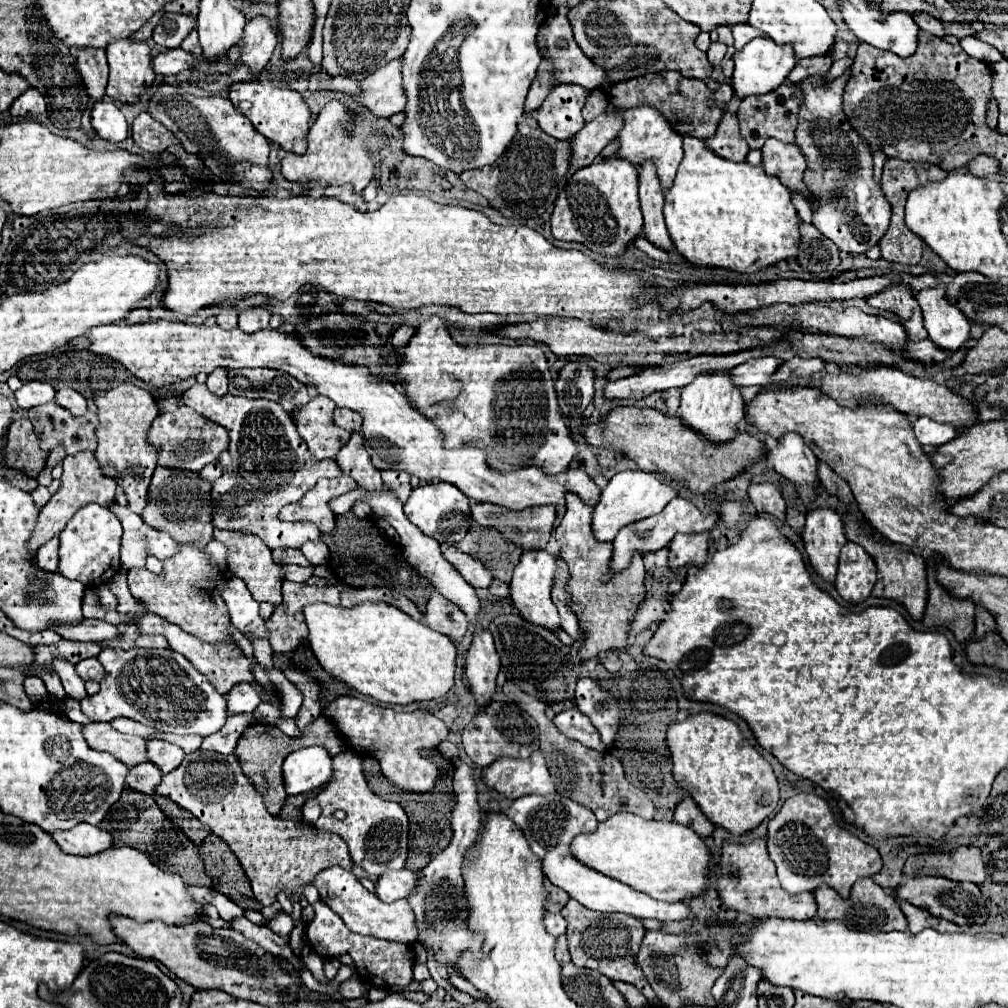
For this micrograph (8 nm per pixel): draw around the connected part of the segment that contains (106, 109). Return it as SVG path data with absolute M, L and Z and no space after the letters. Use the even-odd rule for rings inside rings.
M97 102L91 110L91 124L99 136L121 142L127 138L127 120L115 102Z

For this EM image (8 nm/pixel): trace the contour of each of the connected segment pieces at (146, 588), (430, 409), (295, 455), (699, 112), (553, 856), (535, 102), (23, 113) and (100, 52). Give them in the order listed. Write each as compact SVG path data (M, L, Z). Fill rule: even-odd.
M211 540L205 548L197 548L195 544L177 544L177 554L173 558L163 560L163 570L159 574L149 572L147 568L131 568L129 570L129 590L141 600L149 612L165 618L179 628L185 628L187 634L207 642L207 644L223 644L235 642L229 626L227 604L221 596L223 584L227 580L227 558L229 550L223 542ZM199 584L217 584L215 588L203 588Z
M431 316L429 320L425 320L415 336L409 340L409 344L405 346L405 364L401 366L401 382L403 382L403 388L405 388L405 394L409 398L409 402L421 410L429 420L433 420L437 424L437 428L441 428L441 432L445 434L445 446L447 448L457 448L461 442L463 444L477 444L479 448L483 448L489 456L489 466L491 468L497 468L497 470L509 470L509 468L517 468L517 466L541 466L545 468L545 472L563 472L567 470L567 466L571 464L571 460L577 456L577 442L571 438L571 432L569 428L565 426L563 422L563 416L559 414L557 410L557 394L555 394L555 382L551 378L551 372L549 372L549 366L547 366L547 360L545 360L545 354L541 350L541 346L503 346L503 344L497 344L497 346L459 346L445 320L441 316Z
M193 384L189 390L183 392L183 404L191 406L195 412L201 416L223 424L229 430L231 444L225 454L221 454L221 466L223 466L223 476L213 484L211 498L213 498L213 526L221 530L243 530L243 532L253 532L259 536L271 550L275 548L301 548L307 541L316 541L321 537L321 533L315 524L304 521L296 523L285 523L277 520L277 512L293 502L299 502L309 488L315 486L319 478L333 478L341 474L341 468L337 466L335 460L323 460L317 462L309 456L305 440L295 430L295 424L291 416L283 410L279 402L267 400L267 398L243 398L243 396L217 396L213 394L207 384Z
M681 72L647 74L641 78L631 78L631 80L613 84L609 90L609 100L617 108L653 106L667 118L669 126L677 134L695 136L699 140L709 140L717 132L721 116L725 114L731 98L733 98L733 88L729 84L721 84L717 90L711 90L703 80L685 78L681 76Z
M545 794L545 796L521 796L517 798L505 814L515 820L515 824L523 830L525 838L531 844L531 850L541 858L543 862L543 874L559 888L563 888L571 898L575 898L579 904L583 904L589 910L599 912L623 912L635 918L655 918L655 920L683 920L691 916L691 908L685 900L679 902L663 902L655 900L645 892L633 890L631 886L625 886L619 880L613 880L609 876L603 876L581 862L577 862L571 852L569 844L573 836L579 832L589 832L593 826L597 826L597 818L593 816L593 810L573 802L571 798L563 794Z
M541 62L539 66L539 72L537 72L537 78L533 80L533 86L527 94L527 102L525 102L525 110L533 112L537 106L541 106L541 100L545 100L545 96L549 94L553 86L553 80L551 80L551 64L549 62Z
M27 88L9 108L9 114L13 118L21 116L21 118L29 118L29 116L35 116L35 114L43 114L47 108L45 104L45 98L41 96L41 92L37 88Z
M79 48L77 50L77 68L83 76L89 96L101 100L107 84L107 58L103 48Z

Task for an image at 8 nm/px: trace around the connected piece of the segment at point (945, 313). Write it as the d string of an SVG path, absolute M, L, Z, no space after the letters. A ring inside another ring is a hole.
M941 282L935 288L923 288L915 294L915 300L921 306L925 328L929 338L941 348L961 348L969 338L969 320L965 314L945 300L945 284Z

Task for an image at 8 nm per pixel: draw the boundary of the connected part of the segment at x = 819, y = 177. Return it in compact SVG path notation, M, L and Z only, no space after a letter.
M845 70L835 80L827 80L827 76L815 74L815 76L807 76L805 80L801 80L797 84L803 104L797 114L799 122L797 122L797 132L795 132L795 144L799 146L799 150L803 152L803 156L807 160L807 172L803 174L803 182L817 200L817 208L813 210L813 226L823 236L833 240L839 250L845 250L849 254L863 254L871 246L875 246L881 240L881 236L887 232L889 218L891 218L891 204L887 202L887 198L883 194L881 184L875 182L875 178L873 178L871 146L849 124L849 120L843 112L843 106L841 106L843 90L845 90L849 76L851 76L849 70Z

